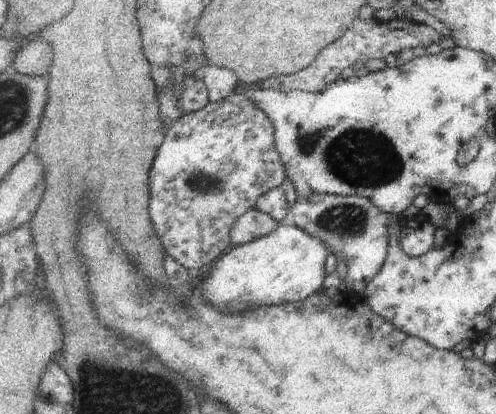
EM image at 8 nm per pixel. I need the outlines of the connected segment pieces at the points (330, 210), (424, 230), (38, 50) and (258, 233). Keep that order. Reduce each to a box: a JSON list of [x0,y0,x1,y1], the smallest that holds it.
[[289,193,391,296],[399,215,438,258],[13,37,53,76],[231,208,279,248]]

